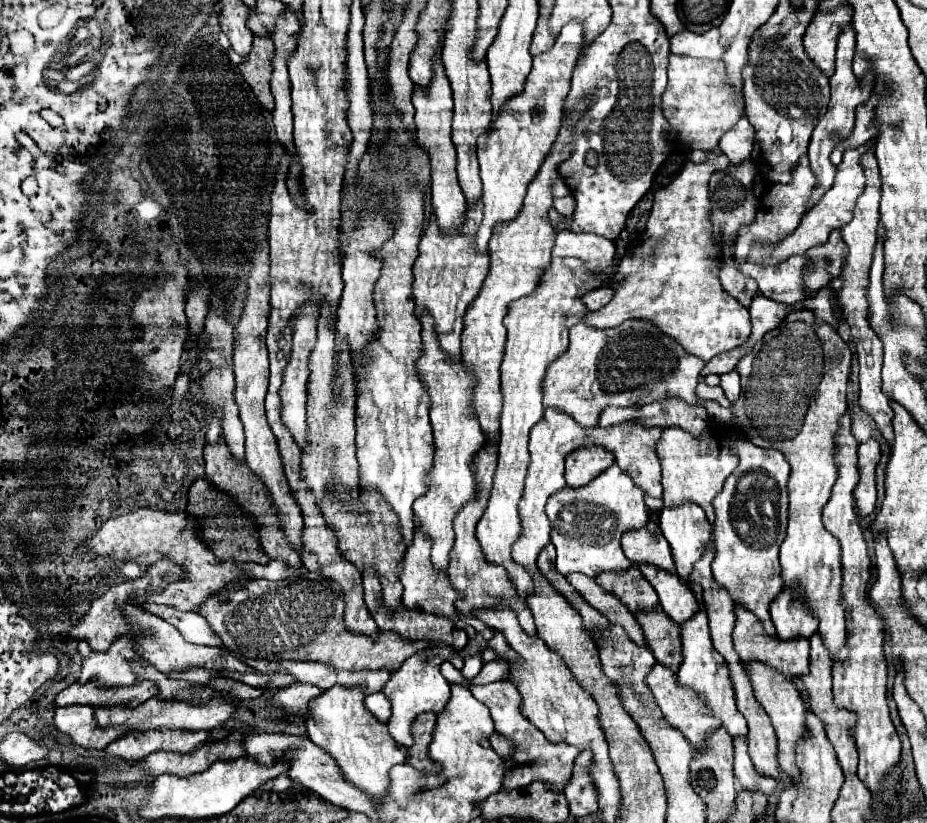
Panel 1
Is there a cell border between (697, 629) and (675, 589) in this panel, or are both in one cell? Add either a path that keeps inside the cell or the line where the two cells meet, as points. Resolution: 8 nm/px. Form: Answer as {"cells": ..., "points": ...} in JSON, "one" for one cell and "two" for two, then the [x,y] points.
{"cells":"two","points":[[681,627],[682,624],[685,624],[688,620],[693,619],[693,617],[697,615],[697,613],[700,611],[700,606]]}

